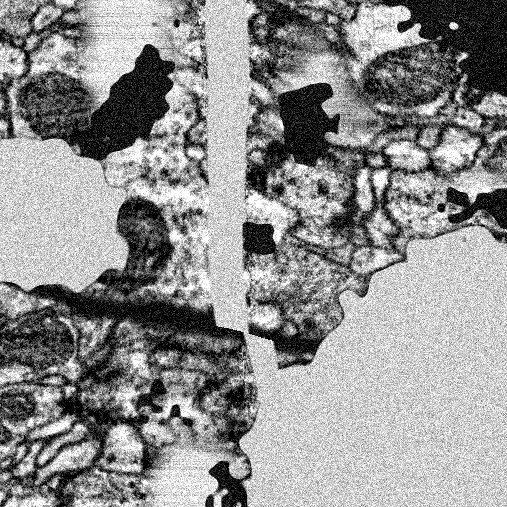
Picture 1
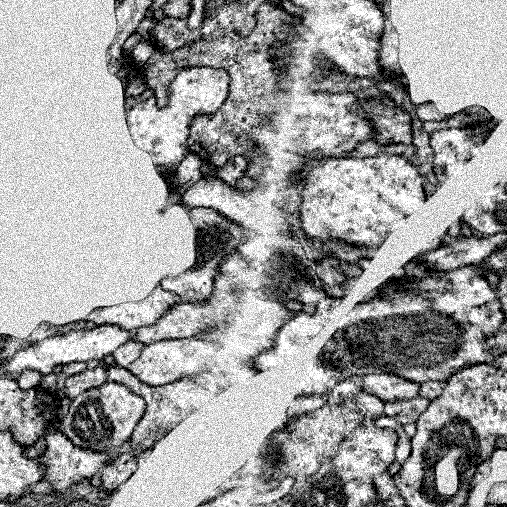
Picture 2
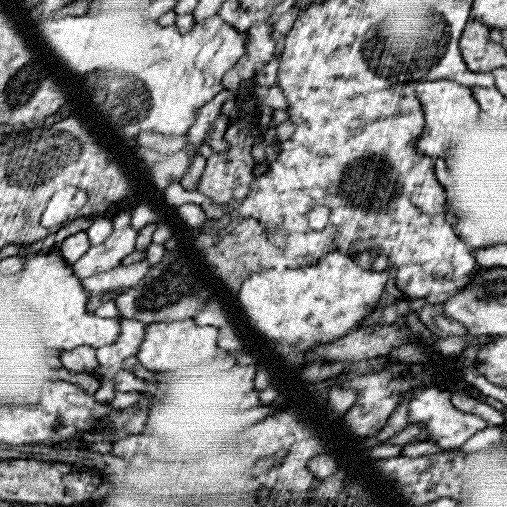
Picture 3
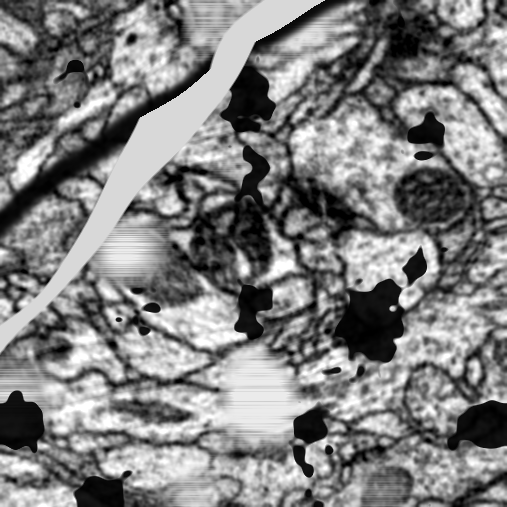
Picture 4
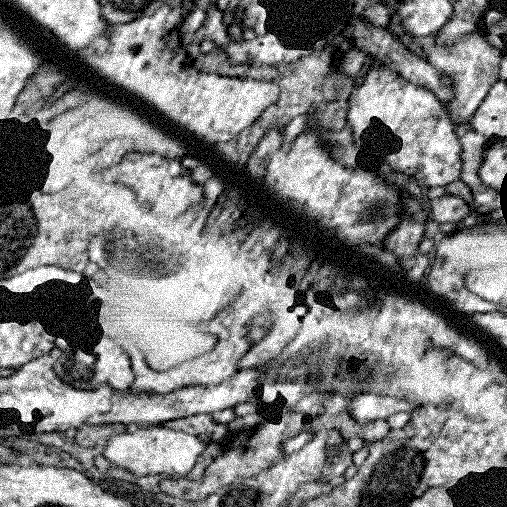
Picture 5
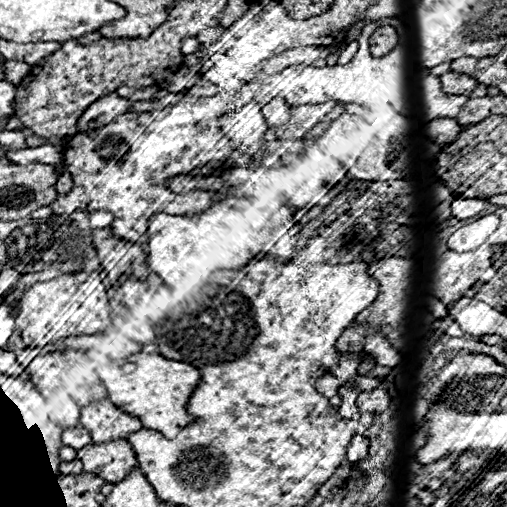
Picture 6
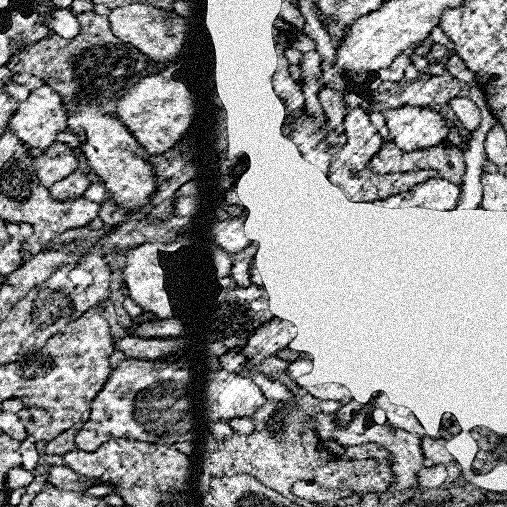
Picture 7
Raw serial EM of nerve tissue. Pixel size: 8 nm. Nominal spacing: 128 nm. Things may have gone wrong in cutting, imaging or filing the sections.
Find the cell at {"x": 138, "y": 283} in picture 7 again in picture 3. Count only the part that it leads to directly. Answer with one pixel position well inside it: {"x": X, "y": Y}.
{"x": 326, "y": 302}

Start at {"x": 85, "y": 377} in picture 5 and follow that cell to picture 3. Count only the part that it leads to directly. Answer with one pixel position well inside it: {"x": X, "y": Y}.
{"x": 60, "y": 306}

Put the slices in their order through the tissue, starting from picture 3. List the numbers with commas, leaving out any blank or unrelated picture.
3, 1, 6, 4, 5, 2, 7

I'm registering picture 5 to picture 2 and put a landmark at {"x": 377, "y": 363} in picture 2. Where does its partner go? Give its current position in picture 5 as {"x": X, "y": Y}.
{"x": 356, "y": 381}

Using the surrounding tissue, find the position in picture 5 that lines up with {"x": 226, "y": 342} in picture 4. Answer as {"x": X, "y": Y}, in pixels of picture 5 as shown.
{"x": 219, "y": 320}

